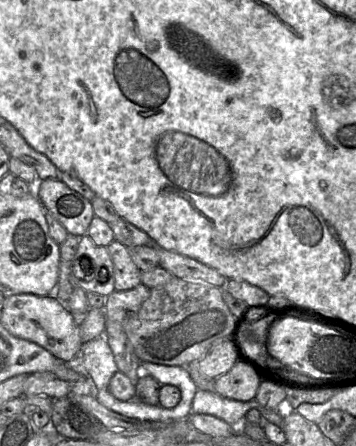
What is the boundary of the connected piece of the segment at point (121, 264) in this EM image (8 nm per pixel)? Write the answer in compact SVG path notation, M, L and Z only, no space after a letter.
M116 240L106 247L113 262L115 290L131 290L141 284L141 271L133 262L129 249Z

